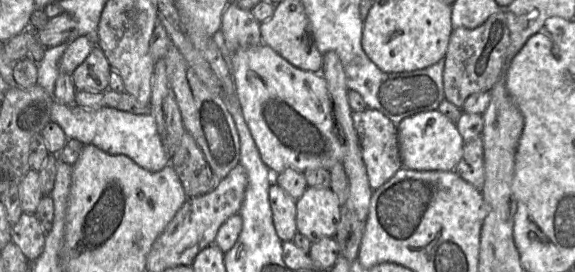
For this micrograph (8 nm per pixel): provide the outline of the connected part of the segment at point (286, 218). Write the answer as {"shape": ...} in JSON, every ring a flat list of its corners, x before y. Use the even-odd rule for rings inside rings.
{"shape":[[273,182,269,188,269,201,277,235,283,242,292,241,297,233,297,200]]}

